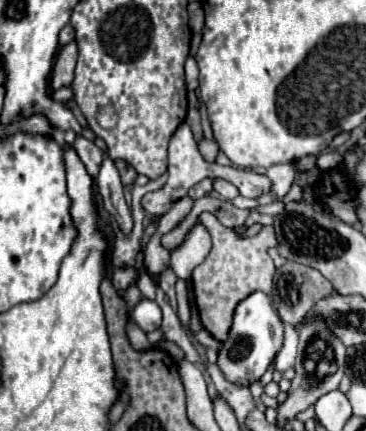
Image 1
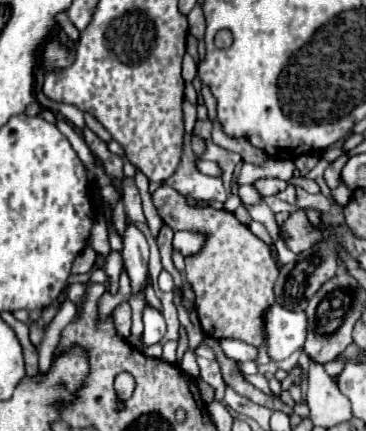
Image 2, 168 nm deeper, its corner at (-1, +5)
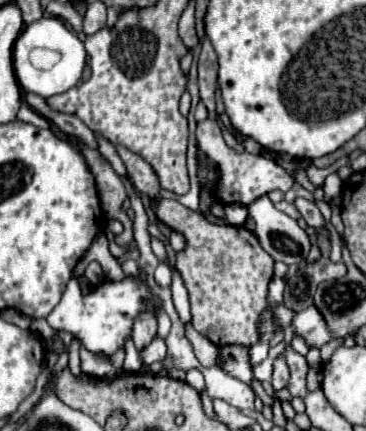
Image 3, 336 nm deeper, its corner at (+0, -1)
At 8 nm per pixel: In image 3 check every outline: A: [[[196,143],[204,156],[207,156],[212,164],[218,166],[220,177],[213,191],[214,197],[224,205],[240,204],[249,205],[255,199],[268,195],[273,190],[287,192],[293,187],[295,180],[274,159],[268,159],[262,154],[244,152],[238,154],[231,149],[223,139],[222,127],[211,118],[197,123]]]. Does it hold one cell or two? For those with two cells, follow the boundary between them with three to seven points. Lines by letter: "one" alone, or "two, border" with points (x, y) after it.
A: one

